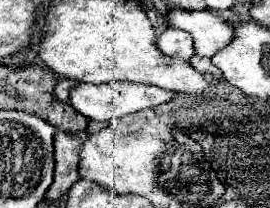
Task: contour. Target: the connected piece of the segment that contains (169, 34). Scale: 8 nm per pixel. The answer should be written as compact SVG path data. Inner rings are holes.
M165 29L157 37L157 49L165 53L167 57L177 57L177 59L187 59L187 61L195 53L191 35L185 31L177 31L177 29Z

